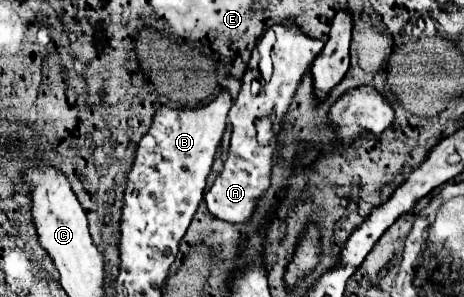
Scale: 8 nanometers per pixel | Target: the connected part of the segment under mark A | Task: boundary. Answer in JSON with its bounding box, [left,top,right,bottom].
[204,22,324,222]

